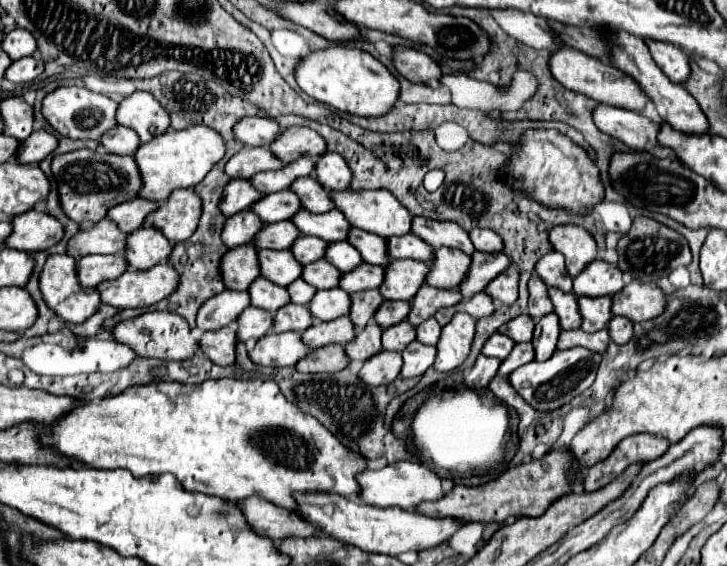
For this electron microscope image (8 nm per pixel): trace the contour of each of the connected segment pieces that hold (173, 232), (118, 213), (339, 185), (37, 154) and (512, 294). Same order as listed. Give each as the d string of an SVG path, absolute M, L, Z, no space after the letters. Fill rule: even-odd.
M176 190L168 202L160 204L160 210L148 218L146 226L158 228L170 242L184 242L188 240L202 216L202 200L194 190Z
M134 198L132 202L124 202L122 206L114 206L112 212L108 212L108 218L112 218L120 230L126 234L132 234L144 226L144 220L148 214L152 214L158 208L158 202L146 200L146 198Z
M334 152L324 154L324 158L318 158L314 174L316 180L328 190L348 190L352 182L352 170L348 162Z
M44 130L32 132L30 138L24 140L24 146L18 154L20 164L40 164L46 156L50 156L58 148L58 138Z
M512 264L508 270L504 270L504 274L500 274L500 278L494 278L484 292L492 296L498 304L510 306L518 298L518 280L520 280L520 270L516 268L516 264Z

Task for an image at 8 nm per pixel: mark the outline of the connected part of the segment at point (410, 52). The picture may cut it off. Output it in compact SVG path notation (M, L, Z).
M392 46L392 64L404 78L412 82L426 82L426 80L442 78L442 70L436 64L436 60L416 48Z

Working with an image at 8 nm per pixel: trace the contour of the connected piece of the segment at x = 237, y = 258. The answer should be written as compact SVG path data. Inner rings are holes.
M240 246L240 250L230 250L220 262L224 274L224 284L232 290L248 290L250 284L260 278L258 250L254 246Z

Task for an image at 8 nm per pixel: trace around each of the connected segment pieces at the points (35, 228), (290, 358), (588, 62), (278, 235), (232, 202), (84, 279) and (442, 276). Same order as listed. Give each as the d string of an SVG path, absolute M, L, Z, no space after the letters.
M38 210L16 216L12 226L12 238L8 238L6 246L30 254L48 250L64 238L64 226L54 216L42 214Z
M270 334L256 342L250 358L260 366L296 366L302 358L308 356L308 346L302 342L302 334Z
M558 48L552 58L548 60L548 68L552 72L552 76L568 90L574 90L578 94L584 94L600 104L610 104L610 106L618 106L618 108L626 108L626 110L634 110L634 112L642 112L648 96L640 90L640 86L636 86L636 82L632 82L632 78L628 78L628 74L616 70L612 64L608 64L606 60L600 58L592 58L580 50L574 48Z
M278 222L278 224L264 224L260 238L256 238L256 242L260 242L258 248L272 248L272 250L288 250L292 248L292 244L300 238L300 230L294 226L294 222Z
M230 180L224 190L224 202L220 202L220 210L224 210L224 216L234 216L250 210L260 198L264 198L264 194L258 192L248 180Z
M108 254L108 256L84 256L78 262L78 278L82 286L96 288L100 282L114 280L122 276L128 268L128 260L124 254Z
M440 248L436 250L436 258L432 264L432 274L428 274L428 286L434 288L458 288L470 268L472 258L464 256L460 250L452 248Z

